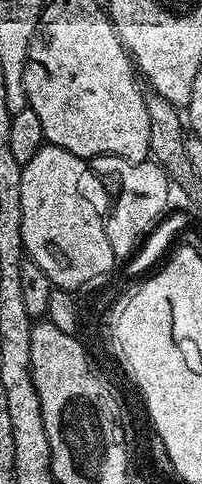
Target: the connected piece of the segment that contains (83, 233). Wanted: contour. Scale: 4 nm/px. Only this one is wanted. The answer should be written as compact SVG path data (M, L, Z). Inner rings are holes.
M44 145L41 149L37 149L37 153L33 153L33 161L22 164L21 167L21 237L23 238L24 252L29 256L30 262L36 263L41 269L45 269L45 273L49 277L49 281L59 289L76 289L75 287L83 287L86 283L91 283L94 279L99 279L102 275L107 275L111 271L111 266L117 263L113 249L109 249L109 237L107 236L107 224L104 216L99 215L99 211L95 208L95 203L89 196L83 192L83 174L88 174L89 167L84 160L79 159L73 153L69 153L60 147L52 147Z

